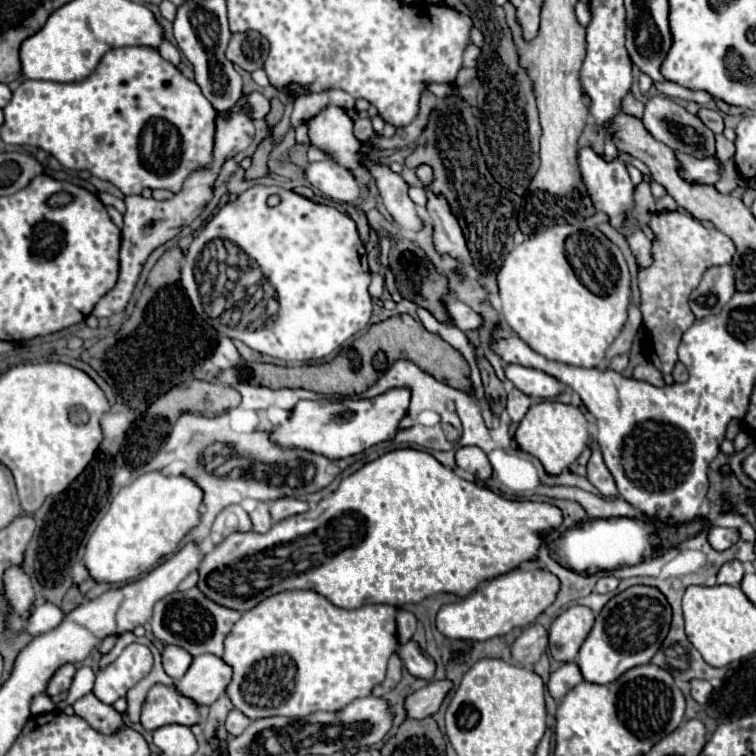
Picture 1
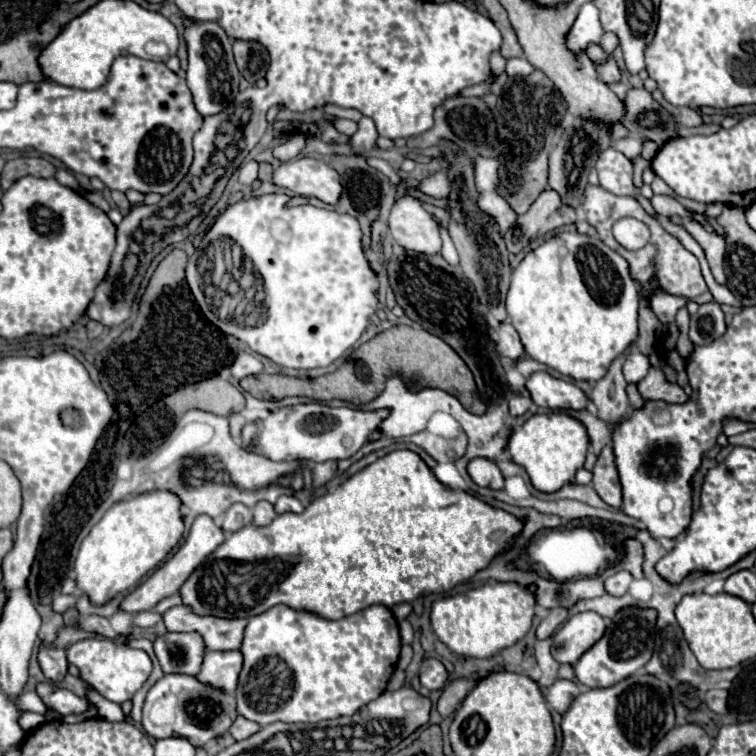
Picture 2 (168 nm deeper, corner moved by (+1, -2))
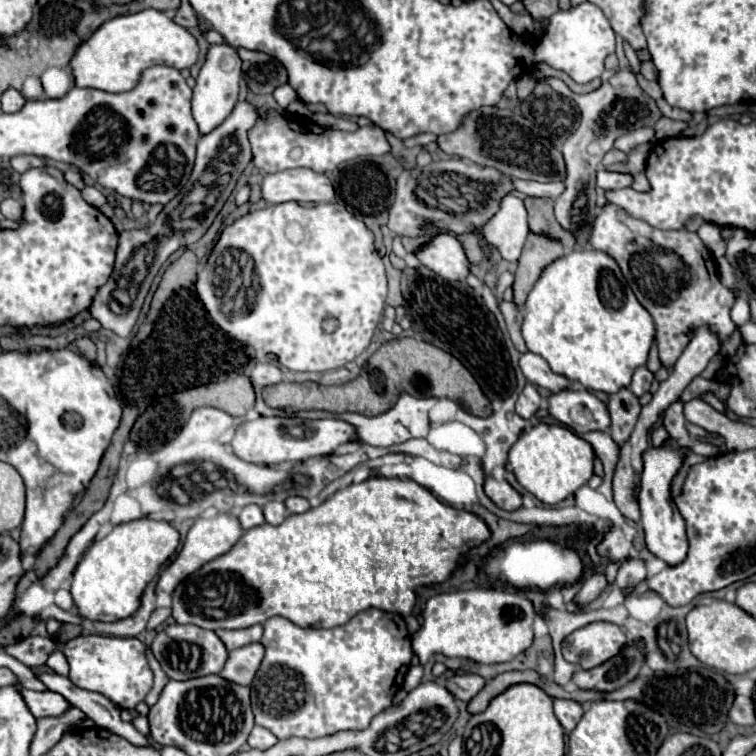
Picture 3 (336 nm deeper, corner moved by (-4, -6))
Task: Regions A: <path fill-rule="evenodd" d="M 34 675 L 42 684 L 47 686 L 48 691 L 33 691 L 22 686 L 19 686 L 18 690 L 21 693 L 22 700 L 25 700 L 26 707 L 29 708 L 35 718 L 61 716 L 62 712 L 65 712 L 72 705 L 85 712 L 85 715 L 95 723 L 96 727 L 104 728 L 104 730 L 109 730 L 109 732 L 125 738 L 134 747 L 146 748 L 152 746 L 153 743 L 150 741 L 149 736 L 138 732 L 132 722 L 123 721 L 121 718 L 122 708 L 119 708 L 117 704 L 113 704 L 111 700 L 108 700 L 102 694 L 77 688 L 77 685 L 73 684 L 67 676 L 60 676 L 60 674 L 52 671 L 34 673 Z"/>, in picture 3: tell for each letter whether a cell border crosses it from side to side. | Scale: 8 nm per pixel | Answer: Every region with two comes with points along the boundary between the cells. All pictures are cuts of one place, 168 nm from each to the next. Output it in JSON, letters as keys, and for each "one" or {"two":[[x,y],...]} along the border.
{"A":{"two":[[48,690],[56,691],[70,704]]}}

